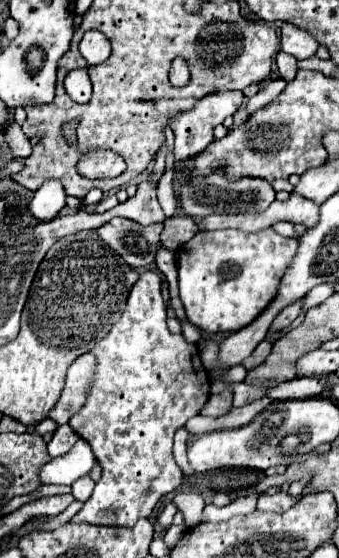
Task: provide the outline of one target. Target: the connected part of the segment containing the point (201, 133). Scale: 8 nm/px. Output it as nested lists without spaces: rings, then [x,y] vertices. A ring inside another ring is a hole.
[[[217,91],[217,93],[211,93],[211,95],[205,95],[201,99],[195,101],[195,105],[189,109],[189,111],[181,111],[177,115],[173,115],[169,119],[169,127],[173,129],[175,133],[175,149],[173,149],[173,163],[175,167],[179,167],[181,163],[189,161],[191,157],[203,153],[207,149],[207,145],[213,141],[213,129],[223,123],[223,119],[227,115],[233,115],[239,105],[243,103],[243,93],[241,91]]]

